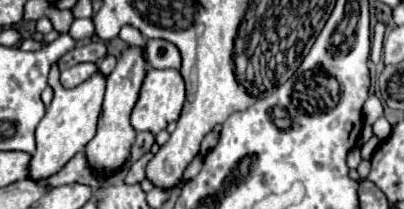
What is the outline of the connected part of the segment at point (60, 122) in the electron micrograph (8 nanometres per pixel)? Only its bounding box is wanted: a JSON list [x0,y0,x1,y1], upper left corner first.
[27,63,105,181]

